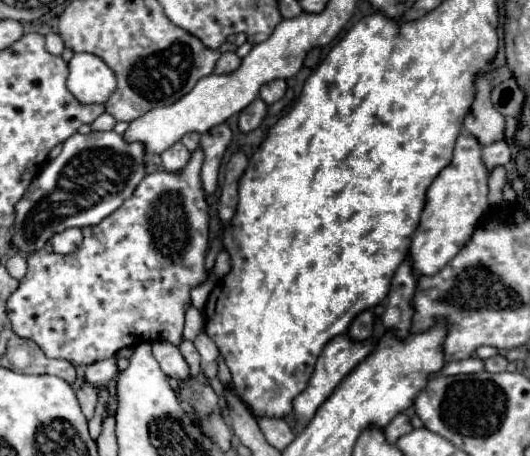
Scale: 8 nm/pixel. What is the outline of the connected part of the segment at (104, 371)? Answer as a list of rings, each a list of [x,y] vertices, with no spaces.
[[[115,357],[111,359],[105,359],[105,361],[99,361],[99,363],[93,363],[87,367],[87,383],[91,383],[93,387],[103,387],[109,391],[109,379],[117,379],[119,371],[117,371],[117,365],[115,365]]]

